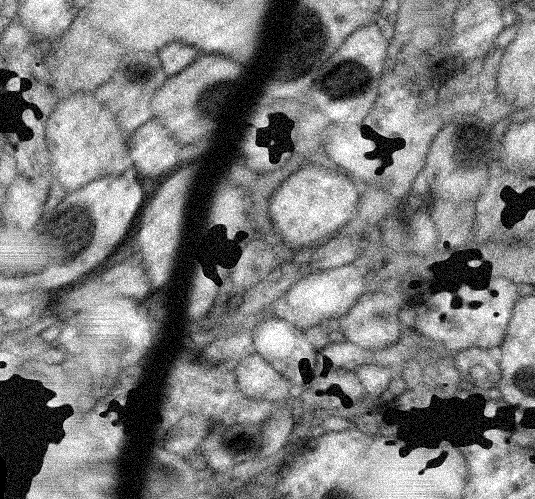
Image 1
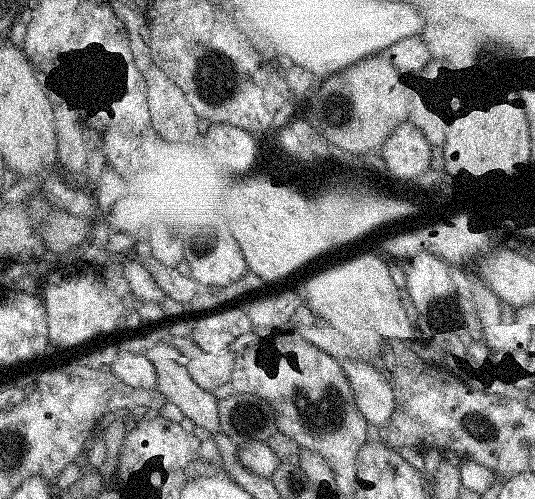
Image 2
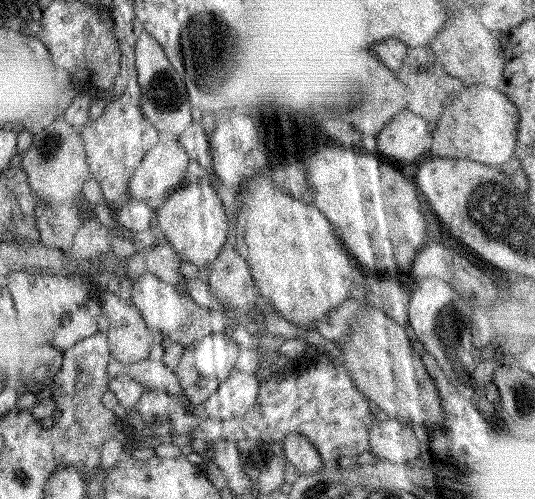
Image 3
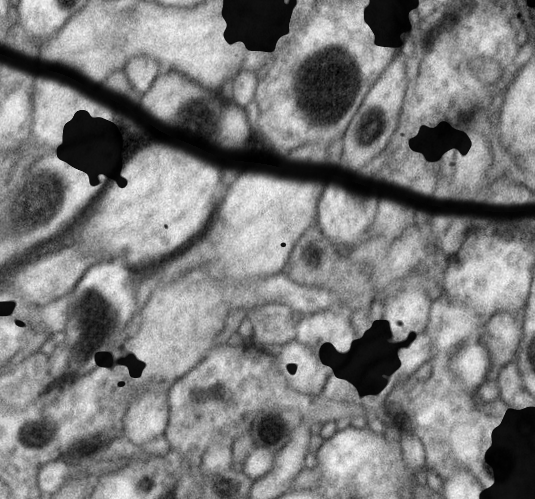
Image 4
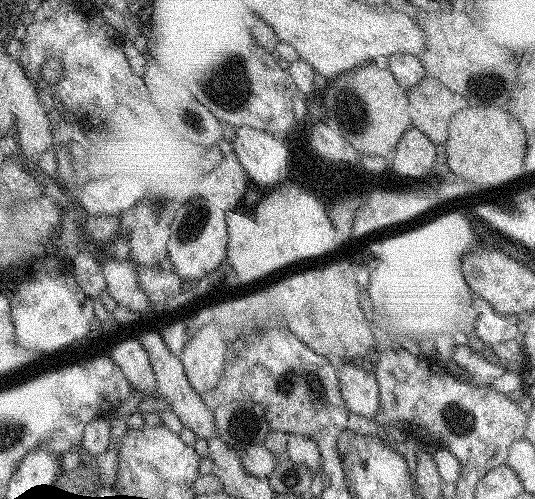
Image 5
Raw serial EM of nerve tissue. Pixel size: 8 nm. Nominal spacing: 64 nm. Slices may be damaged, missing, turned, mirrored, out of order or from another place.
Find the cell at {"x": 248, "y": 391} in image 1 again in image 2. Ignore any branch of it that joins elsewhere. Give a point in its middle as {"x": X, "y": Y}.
{"x": 212, "y": 367}

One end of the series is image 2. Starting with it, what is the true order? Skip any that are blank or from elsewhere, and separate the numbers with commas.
2, 5, 4, 3, 1

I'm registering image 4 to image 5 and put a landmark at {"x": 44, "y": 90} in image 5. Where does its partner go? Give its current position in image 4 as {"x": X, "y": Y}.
{"x": 500, "y": 90}

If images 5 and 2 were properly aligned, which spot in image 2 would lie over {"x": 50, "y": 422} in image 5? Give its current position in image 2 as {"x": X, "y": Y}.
{"x": 47, "y": 439}

